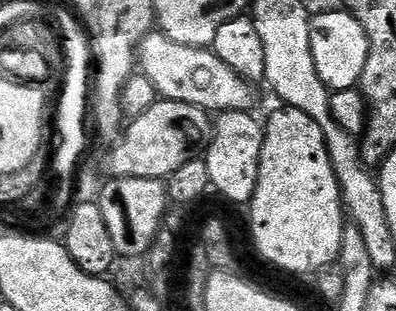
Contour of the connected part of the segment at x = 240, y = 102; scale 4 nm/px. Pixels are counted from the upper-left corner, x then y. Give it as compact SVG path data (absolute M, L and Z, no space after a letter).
M152 31L142 38L142 44L138 47L138 65L140 71L148 79L152 79L152 87L156 87L159 98L175 101L176 103L191 104L192 107L205 109L210 115L227 113L228 111L247 111L254 101L255 86L245 81L224 59L220 59L214 53L213 48L197 49L184 43L176 43L171 37L161 31Z

